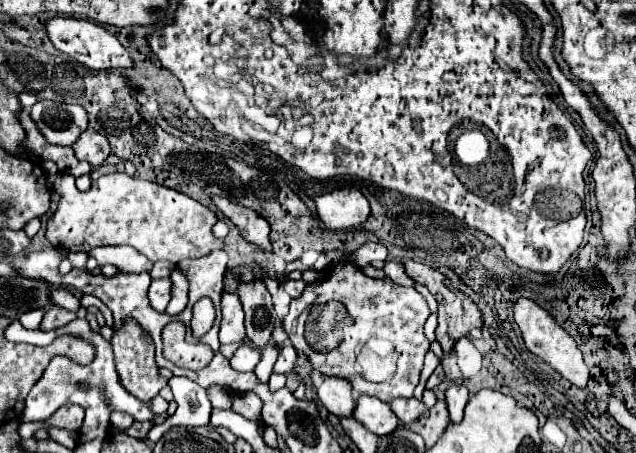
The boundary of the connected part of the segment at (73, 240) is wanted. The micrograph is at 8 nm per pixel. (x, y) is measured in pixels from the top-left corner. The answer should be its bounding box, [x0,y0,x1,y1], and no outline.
[47,173,223,265]

